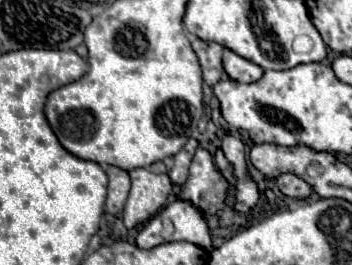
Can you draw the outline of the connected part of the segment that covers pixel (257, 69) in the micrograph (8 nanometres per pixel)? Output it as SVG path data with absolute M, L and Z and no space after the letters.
M225 48L223 50L223 68L229 74L229 78L237 80L237 82L255 82L261 78L263 68L241 58L239 54L235 54L233 50Z

